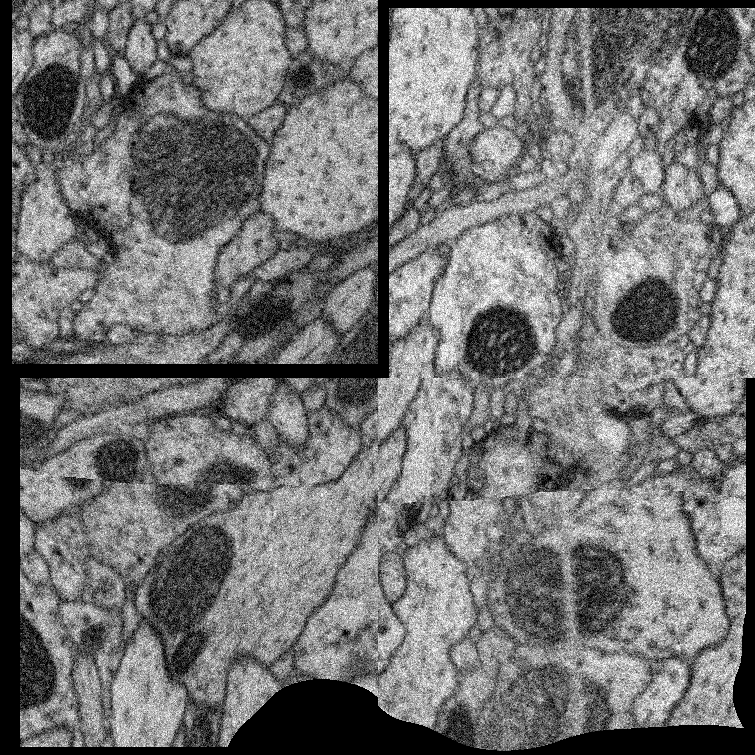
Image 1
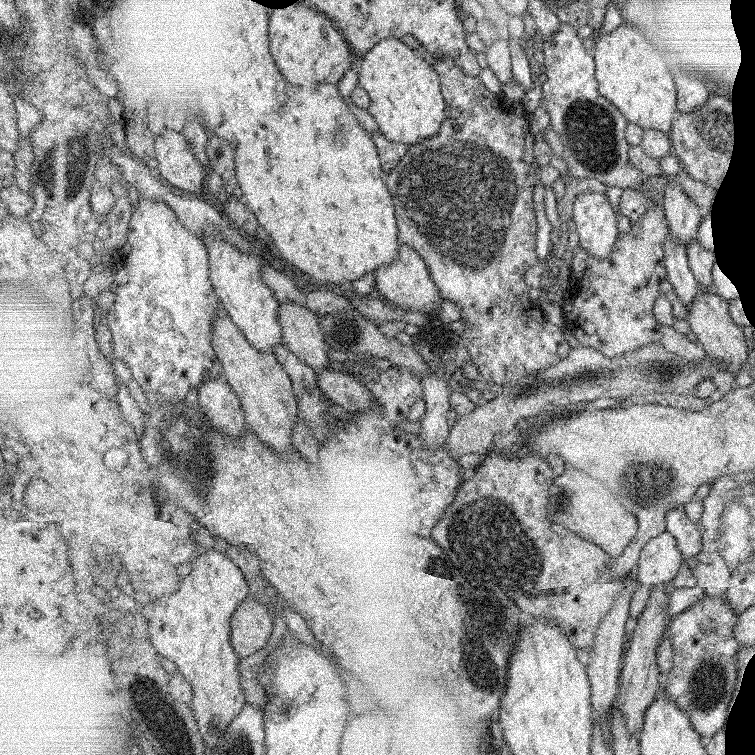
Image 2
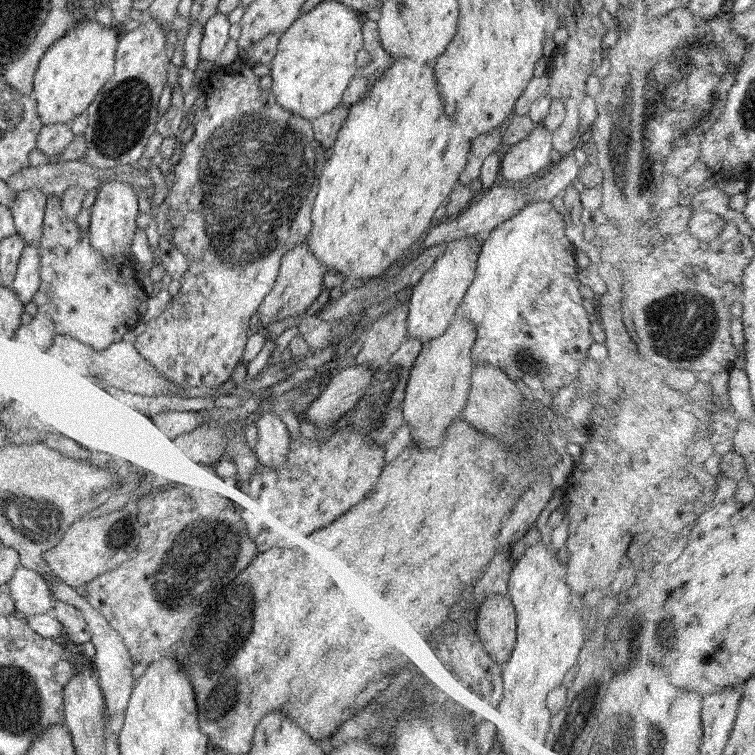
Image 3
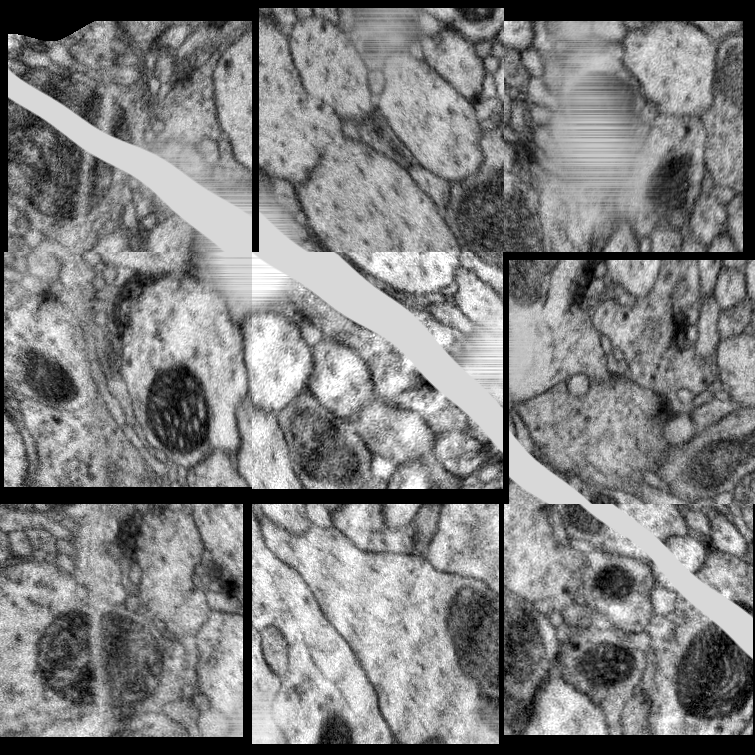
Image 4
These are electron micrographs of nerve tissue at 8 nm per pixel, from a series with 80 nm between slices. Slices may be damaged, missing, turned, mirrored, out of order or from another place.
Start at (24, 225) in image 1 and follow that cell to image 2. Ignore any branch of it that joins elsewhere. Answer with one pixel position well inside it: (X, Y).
(599, 228)

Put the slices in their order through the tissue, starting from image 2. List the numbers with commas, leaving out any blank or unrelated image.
2, 3, 1, 4

